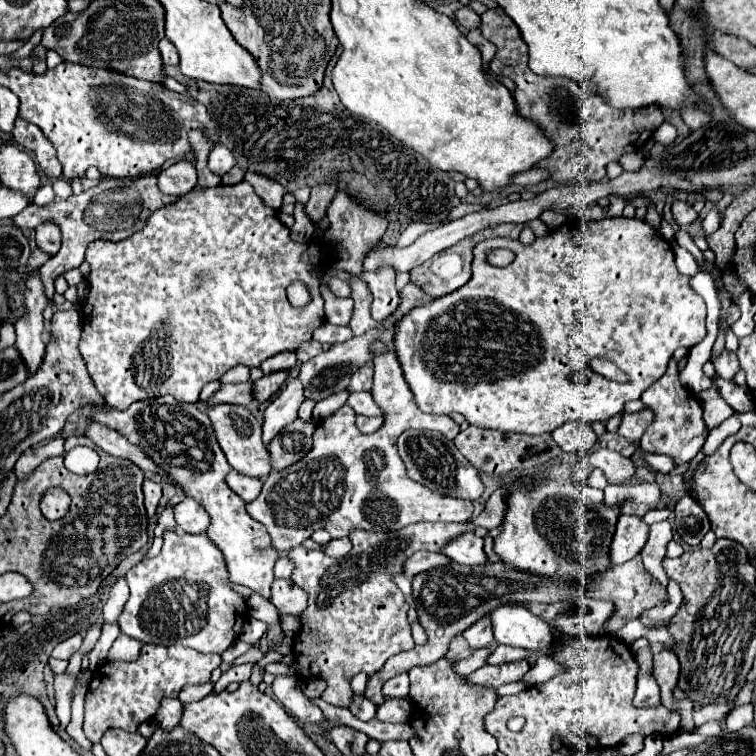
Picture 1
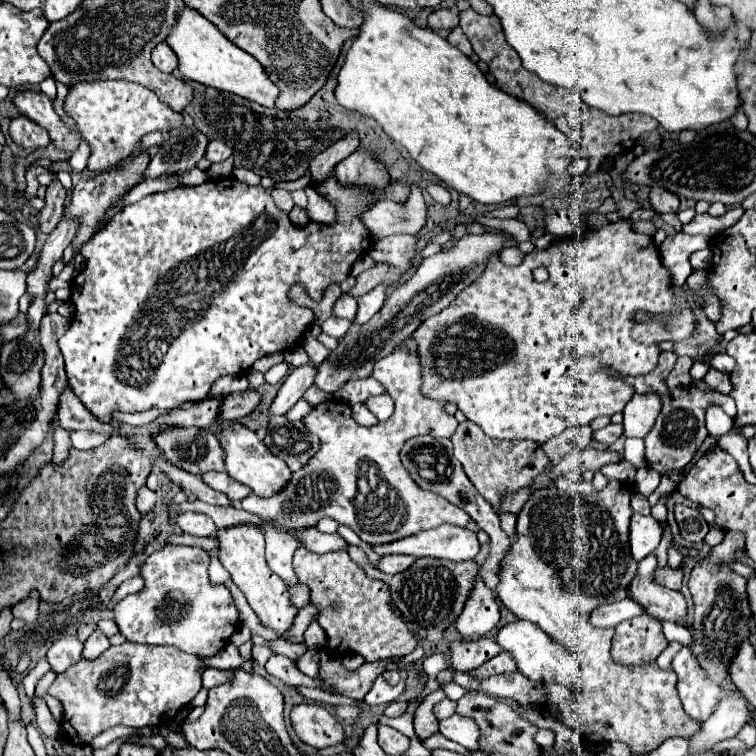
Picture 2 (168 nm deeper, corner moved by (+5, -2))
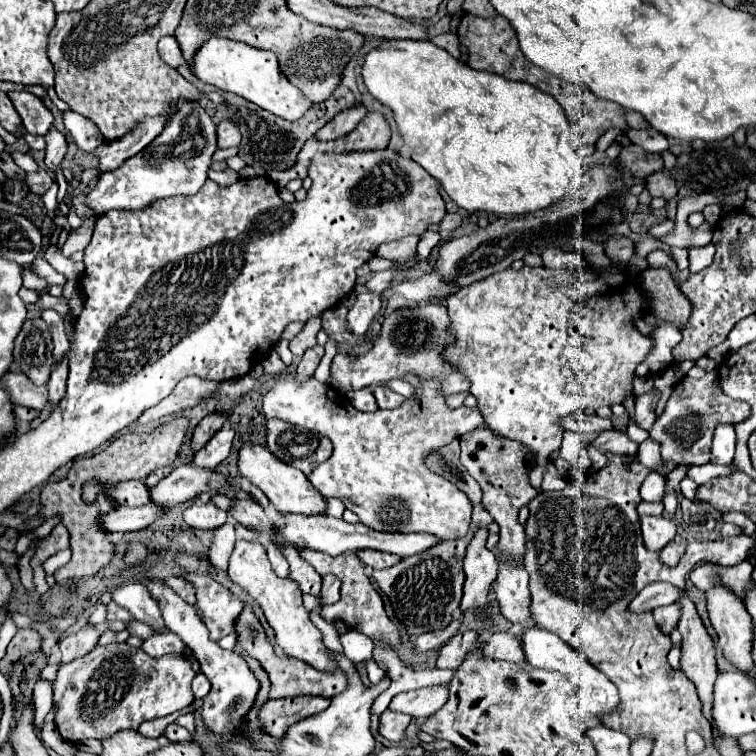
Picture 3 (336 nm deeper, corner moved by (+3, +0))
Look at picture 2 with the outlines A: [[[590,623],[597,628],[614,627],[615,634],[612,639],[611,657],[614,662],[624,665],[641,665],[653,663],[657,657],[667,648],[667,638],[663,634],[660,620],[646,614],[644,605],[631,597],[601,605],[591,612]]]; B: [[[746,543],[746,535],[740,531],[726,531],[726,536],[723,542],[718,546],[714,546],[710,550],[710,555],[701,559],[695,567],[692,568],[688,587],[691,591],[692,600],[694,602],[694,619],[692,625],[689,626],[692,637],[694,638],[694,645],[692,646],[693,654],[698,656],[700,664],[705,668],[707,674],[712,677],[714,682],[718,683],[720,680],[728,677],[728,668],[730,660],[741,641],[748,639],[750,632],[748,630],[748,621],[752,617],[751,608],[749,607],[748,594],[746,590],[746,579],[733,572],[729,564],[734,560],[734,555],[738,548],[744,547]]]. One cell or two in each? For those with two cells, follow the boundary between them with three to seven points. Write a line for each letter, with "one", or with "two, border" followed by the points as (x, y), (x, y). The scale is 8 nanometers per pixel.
A: two, border (645, 613), (618, 623), (614, 627)
B: one

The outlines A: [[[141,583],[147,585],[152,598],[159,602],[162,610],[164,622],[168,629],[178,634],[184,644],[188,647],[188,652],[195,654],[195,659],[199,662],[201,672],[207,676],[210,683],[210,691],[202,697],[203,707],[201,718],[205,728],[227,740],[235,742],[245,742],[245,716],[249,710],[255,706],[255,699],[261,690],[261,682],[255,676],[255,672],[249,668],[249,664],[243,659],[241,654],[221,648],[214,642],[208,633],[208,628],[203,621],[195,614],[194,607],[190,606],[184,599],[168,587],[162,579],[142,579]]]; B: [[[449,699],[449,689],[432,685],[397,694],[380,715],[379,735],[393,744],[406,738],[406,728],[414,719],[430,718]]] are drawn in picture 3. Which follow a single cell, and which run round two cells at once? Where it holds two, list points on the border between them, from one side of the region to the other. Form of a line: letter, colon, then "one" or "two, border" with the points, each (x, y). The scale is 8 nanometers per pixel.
A: one
B: two, border (388, 709), (406, 713), (412, 718)

